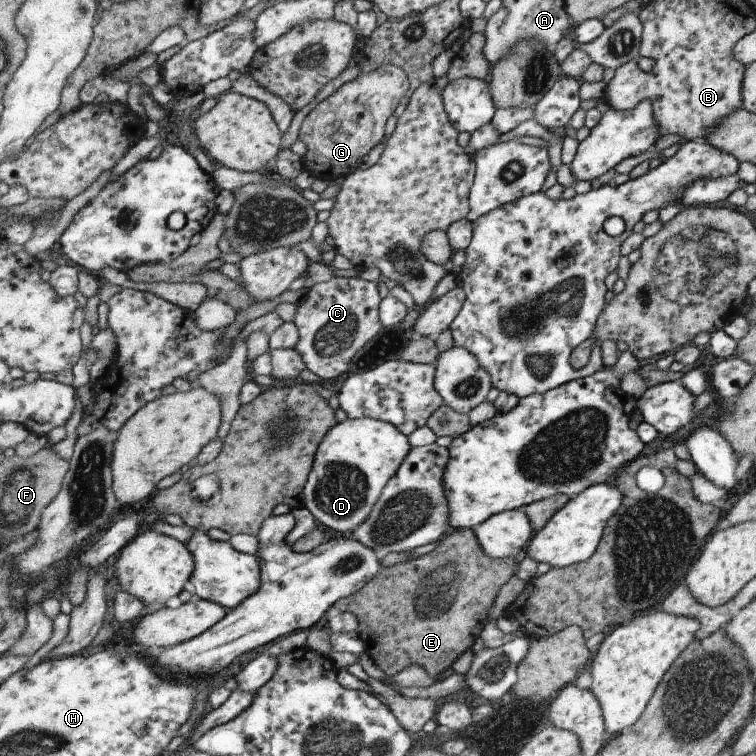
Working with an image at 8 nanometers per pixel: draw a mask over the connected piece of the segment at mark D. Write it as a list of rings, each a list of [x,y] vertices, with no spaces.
[[[345,419],[331,429],[318,448],[315,455],[314,467],[304,488],[305,507],[313,514],[317,523],[325,525],[331,530],[351,535],[354,530],[369,519],[374,504],[378,502],[386,484],[398,474],[399,467],[413,448],[409,445],[409,438],[400,428],[387,421],[377,419]]]

